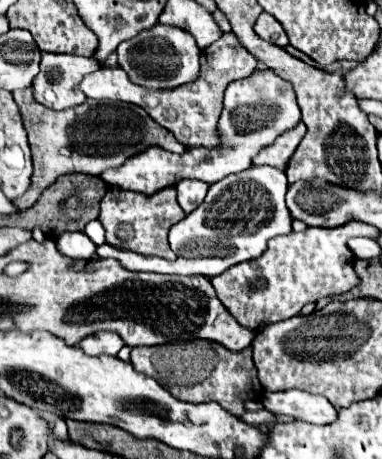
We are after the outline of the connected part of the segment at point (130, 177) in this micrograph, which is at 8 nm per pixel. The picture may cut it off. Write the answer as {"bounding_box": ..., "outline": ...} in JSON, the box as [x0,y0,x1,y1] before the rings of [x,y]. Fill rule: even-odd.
{"bounding_box":[100,71,300,195],"outline":[[[254,71],[250,77],[232,81],[224,93],[224,109],[218,123],[218,147],[192,147],[182,155],[170,153],[162,147],[150,147],[142,155],[130,159],[118,167],[118,171],[104,171],[100,177],[108,185],[118,185],[122,189],[138,191],[144,195],[152,195],[164,187],[176,185],[182,179],[200,179],[208,185],[224,179],[230,173],[240,173],[252,167],[252,159],[268,145],[272,145],[284,131],[296,127],[300,121],[300,107],[296,103],[294,89],[290,83],[280,79],[274,71]],[[254,107],[254,109],[240,109]]]}

